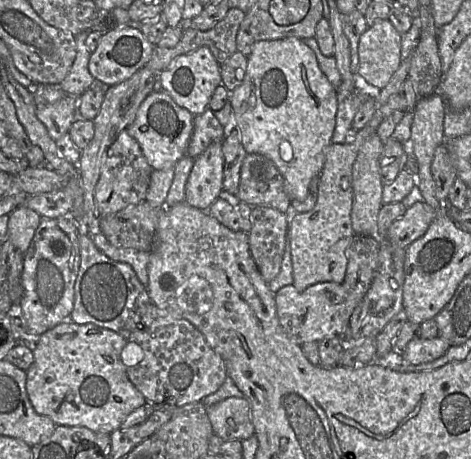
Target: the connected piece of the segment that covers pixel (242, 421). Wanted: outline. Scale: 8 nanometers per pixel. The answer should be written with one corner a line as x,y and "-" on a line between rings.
230,397
206,407
213,434
223,441
245,440
255,434
246,398

